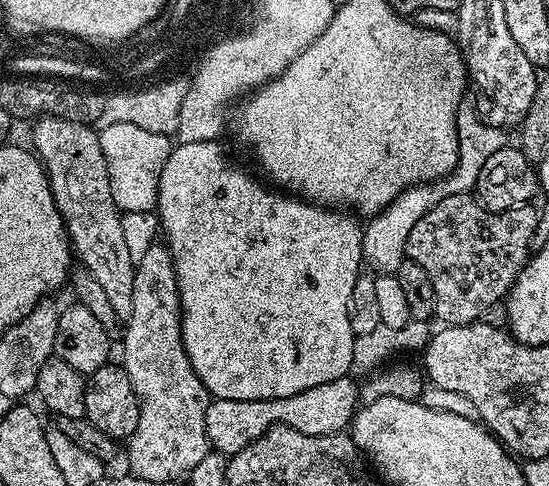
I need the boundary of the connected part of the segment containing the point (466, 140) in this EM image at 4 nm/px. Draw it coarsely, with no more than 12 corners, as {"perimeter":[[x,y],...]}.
{"perimeter":[[459,110],[459,164],[409,186],[363,226],[363,260],[399,271],[409,231],[445,196],[474,191],[504,131]]}

